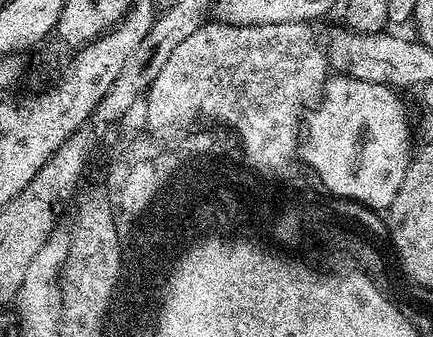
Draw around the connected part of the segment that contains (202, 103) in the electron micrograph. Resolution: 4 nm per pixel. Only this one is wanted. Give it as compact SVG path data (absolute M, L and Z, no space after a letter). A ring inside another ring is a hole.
M219 20L205 21L204 25L198 28L198 32L194 32L190 36L186 36L186 40L182 40L182 44L178 44L178 48L174 48L174 53L170 56L170 60L166 60L166 65L162 67L159 82L155 82L155 90L150 91L152 95L152 122L157 126L172 125L174 122L187 122L190 118L196 118L197 115L212 115L216 118L224 118L225 121L231 122L243 134L244 144L248 149L248 158L254 166L257 166L265 174L283 174L284 177L293 177L294 170L292 165L296 162L296 149L299 148L300 142L302 146L302 119L305 117L304 105L313 98L313 100L321 97L324 89L324 81L330 76L329 55L326 53L325 47L320 46L320 42L316 39L316 34L312 31L313 27L306 22L287 22L286 24L254 24L248 30L243 30L241 26L235 26L229 22L221 22Z

